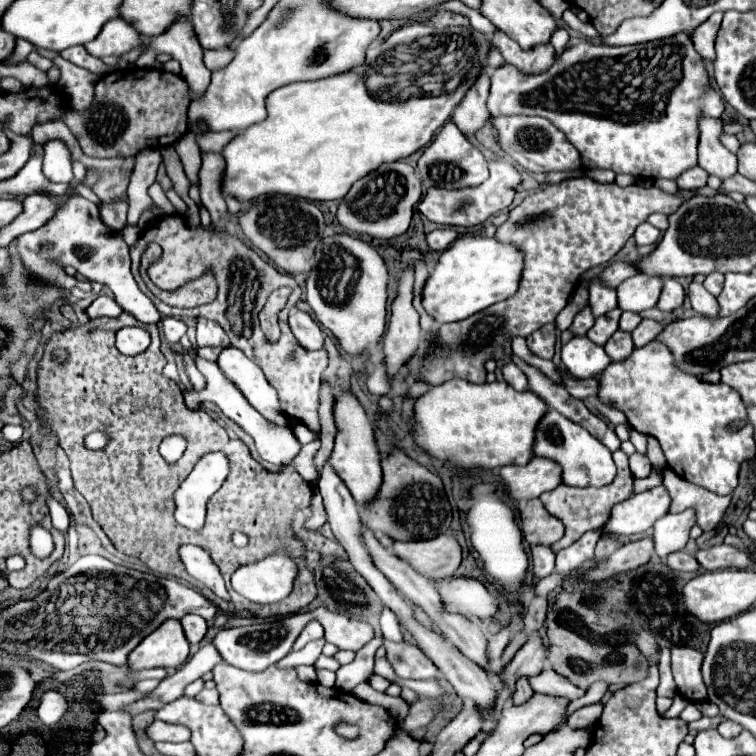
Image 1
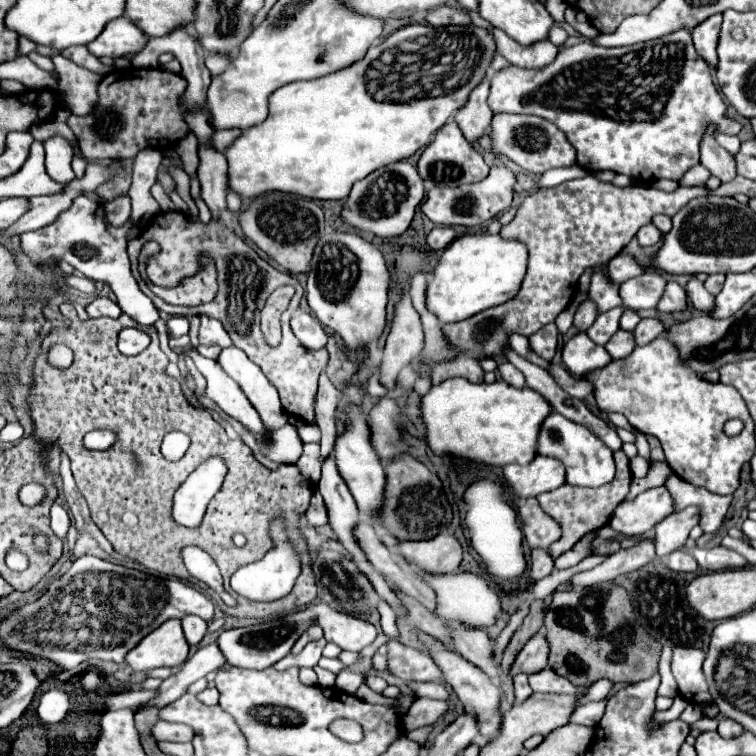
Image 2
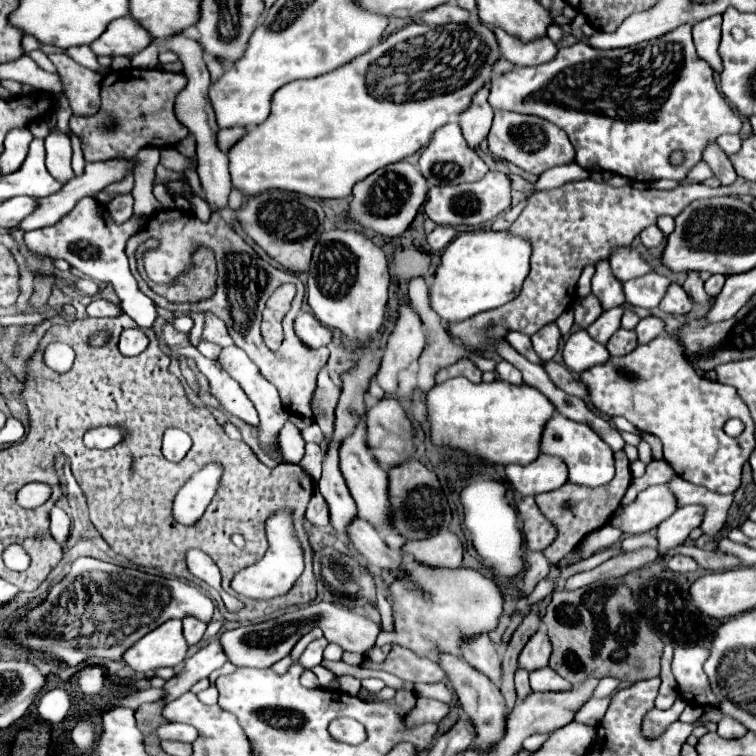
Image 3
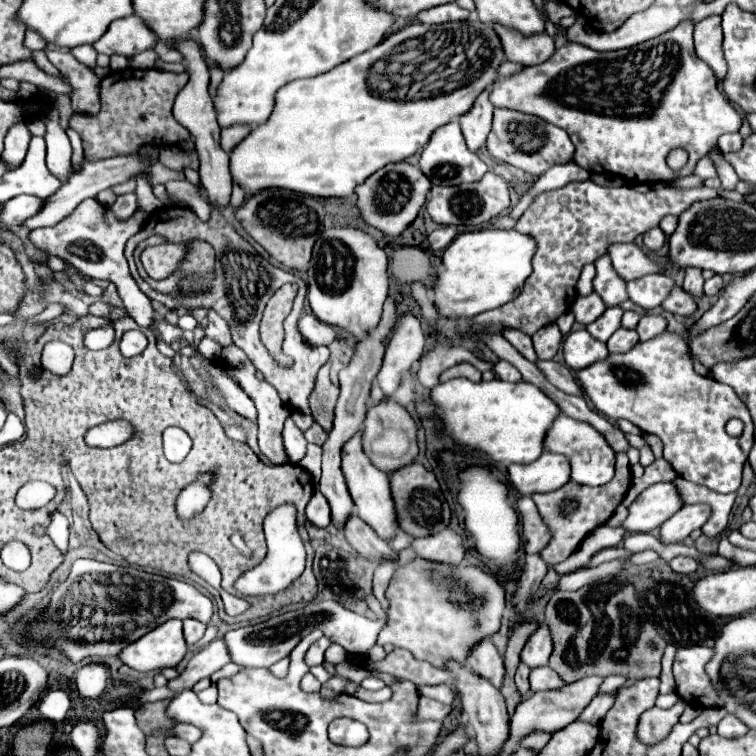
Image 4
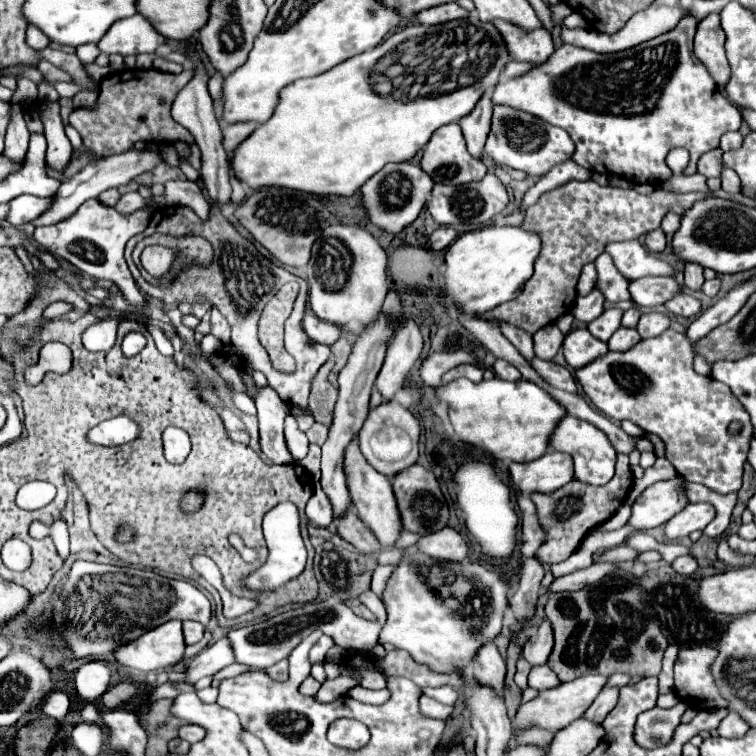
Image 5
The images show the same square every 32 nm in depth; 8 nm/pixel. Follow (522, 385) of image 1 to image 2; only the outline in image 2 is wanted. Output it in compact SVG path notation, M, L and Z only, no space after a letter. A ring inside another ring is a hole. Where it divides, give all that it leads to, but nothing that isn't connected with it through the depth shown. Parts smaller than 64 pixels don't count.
M502 362L502 364L498 364L498 372L500 372L500 376L502 376L504 382L508 382L508 384L512 384L512 386L516 386L516 388L526 386L526 384L524 384L524 376L522 376L522 372L520 372L518 368L514 368L510 362Z

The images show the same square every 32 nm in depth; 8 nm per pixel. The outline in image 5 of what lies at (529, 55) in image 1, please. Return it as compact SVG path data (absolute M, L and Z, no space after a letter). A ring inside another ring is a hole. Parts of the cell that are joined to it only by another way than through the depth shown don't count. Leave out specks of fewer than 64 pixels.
M496 20L494 24L504 36L504 40L508 40L508 50L512 52L514 60L542 64L552 56L554 44L546 28L524 30L516 24L508 24L506 20Z

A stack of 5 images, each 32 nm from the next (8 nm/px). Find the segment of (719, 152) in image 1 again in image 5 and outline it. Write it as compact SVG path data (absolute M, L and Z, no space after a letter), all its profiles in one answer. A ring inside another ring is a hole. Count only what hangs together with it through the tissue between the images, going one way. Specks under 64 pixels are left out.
M724 166L724 172L722 172L722 184L724 184L724 192L728 194L738 194L740 192L740 178L736 176L736 172L732 172L732 168Z

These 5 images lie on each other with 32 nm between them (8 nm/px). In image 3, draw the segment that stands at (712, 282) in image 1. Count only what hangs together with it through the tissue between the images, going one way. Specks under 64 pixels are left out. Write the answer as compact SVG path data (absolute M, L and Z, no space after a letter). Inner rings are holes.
M714 274L714 276L710 276L706 280L704 290L708 292L708 296L718 296L720 290L722 290L722 286L724 286L724 276L722 274Z

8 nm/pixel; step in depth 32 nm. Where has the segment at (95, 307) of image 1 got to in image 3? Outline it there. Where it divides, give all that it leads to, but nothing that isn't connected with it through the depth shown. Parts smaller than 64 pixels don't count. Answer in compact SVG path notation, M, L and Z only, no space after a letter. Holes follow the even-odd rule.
M94 300L88 306L88 316L118 316L118 306L106 302L106 300Z

